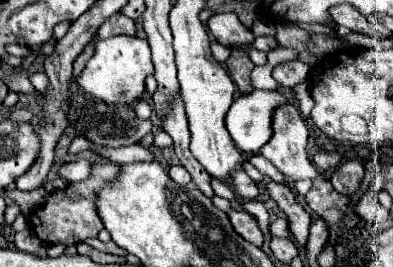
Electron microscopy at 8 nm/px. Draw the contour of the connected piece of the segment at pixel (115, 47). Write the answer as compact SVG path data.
M118 34L106 40L100 40L96 44L94 56L88 60L86 68L76 78L76 82L84 92L96 96L102 102L132 106L134 102L138 102L138 98L144 96L144 88L146 88L144 80L148 74L154 74L154 64L150 58L148 42L136 36Z

